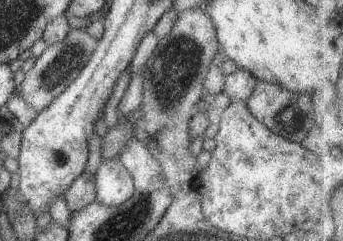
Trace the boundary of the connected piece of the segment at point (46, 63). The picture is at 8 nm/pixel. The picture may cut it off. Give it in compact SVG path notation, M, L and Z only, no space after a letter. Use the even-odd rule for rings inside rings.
M71 28L63 41L46 46L35 59L33 66L24 73L17 96L21 96L35 114L41 111L79 75L80 69L87 65L90 55L95 51L97 42L85 28Z

